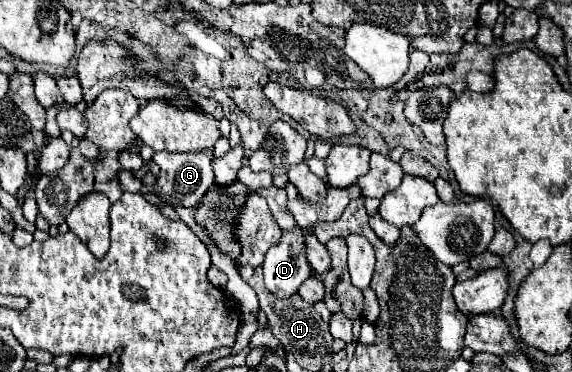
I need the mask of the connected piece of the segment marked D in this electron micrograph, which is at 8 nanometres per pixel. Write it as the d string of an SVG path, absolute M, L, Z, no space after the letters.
M300 227L286 231L280 243L266 251L262 263L264 283L278 299L294 295L310 277L312 267L306 263L306 255L302 255L302 235L304 231Z

